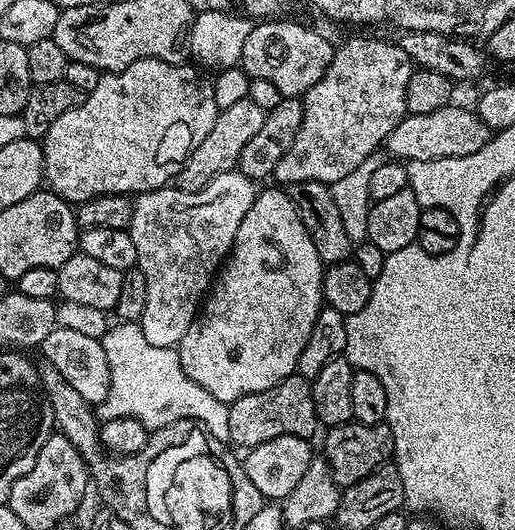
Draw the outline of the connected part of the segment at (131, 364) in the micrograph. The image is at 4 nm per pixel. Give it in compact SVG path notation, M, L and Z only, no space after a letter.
M137 322L114 323L100 341L110 366L109 393L99 405L102 421L135 418L145 428L156 430L180 420L192 420L216 440L229 440L229 405L187 378L176 347L151 346Z

